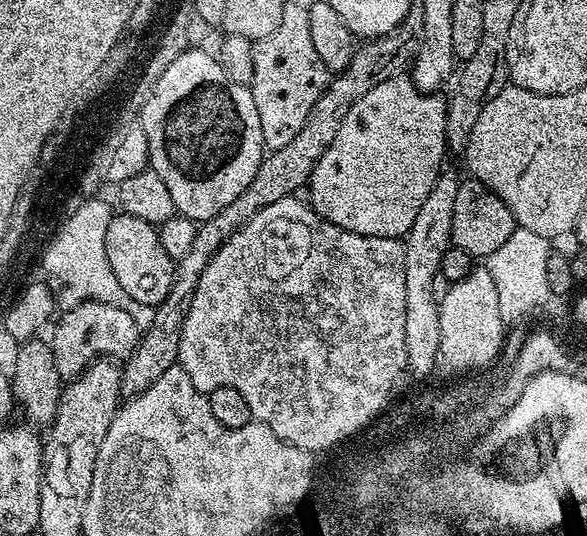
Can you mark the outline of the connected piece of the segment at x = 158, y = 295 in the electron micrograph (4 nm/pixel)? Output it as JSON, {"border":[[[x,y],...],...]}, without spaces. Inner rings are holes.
{"border":[[[125,214],[111,215],[108,234],[104,234],[104,246],[108,250],[112,274],[116,274],[128,298],[136,298],[136,302],[155,306],[164,302],[164,298],[168,298],[168,290],[174,281],[176,262],[168,258],[164,246],[160,246],[158,229],[155,225],[144,222],[144,218],[132,218]]]}

